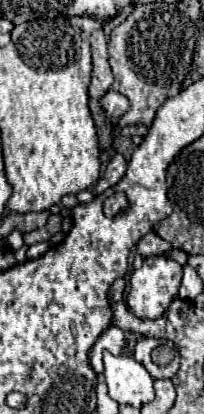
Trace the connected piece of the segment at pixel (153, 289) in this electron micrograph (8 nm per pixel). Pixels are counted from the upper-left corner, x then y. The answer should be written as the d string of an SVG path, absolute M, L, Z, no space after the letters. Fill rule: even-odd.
M148 257L142 269L130 275L126 303L140 319L156 319L178 297L180 281L180 263L170 257Z

